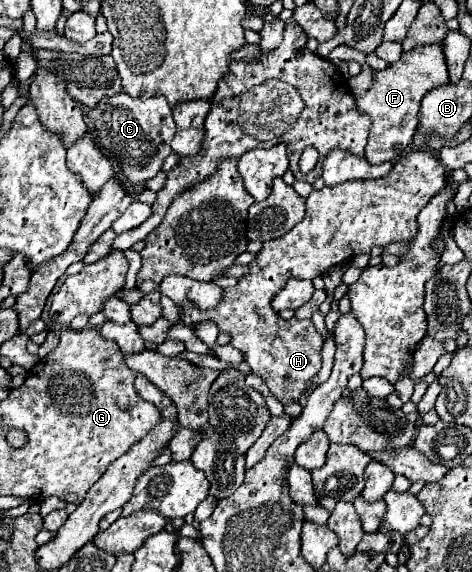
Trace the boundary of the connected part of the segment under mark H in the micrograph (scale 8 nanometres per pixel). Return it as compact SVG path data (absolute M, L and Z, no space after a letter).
M408 152L404 154L396 164L394 170L378 180L356 180L356 182L344 182L338 186L324 186L322 190L312 190L312 194L306 198L306 216L302 222L298 222L286 236L268 240L254 262L248 264L248 274L238 278L238 284L234 288L224 290L224 298L216 308L212 310L200 310L190 300L184 300L180 322L196 328L200 322L210 320L218 326L220 332L230 334L230 344L238 348L244 354L246 364L250 366L252 374L260 376L264 384L268 386L270 394L282 402L284 406L298 402L300 396L306 390L306 384L320 372L322 368L322 336L316 332L312 320L282 320L274 308L272 298L284 288L284 284L290 278L316 278L326 274L332 266L340 262L348 262L350 258L358 254L370 254L372 246L386 246L390 242L404 242L412 240L418 232L416 216L418 212L444 188L446 184L446 168L440 164L438 154L434 152Z

